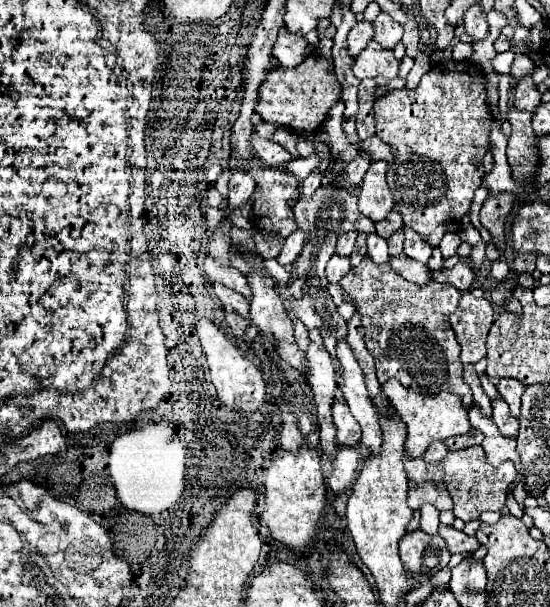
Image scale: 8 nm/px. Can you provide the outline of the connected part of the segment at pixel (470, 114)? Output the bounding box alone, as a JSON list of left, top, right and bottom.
[375,61,493,247]

